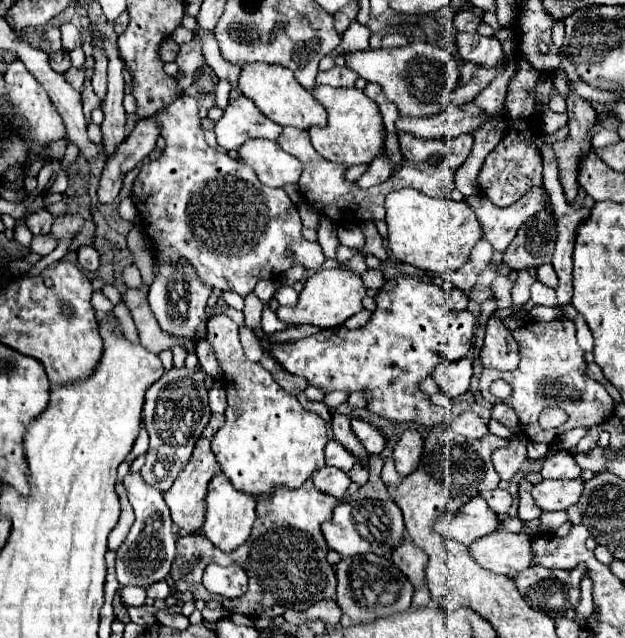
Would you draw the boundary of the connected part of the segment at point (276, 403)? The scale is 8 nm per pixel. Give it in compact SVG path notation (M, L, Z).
M227 315L209 319L207 343L211 343L223 369L229 403L225 409L225 425L211 441L221 469L235 489L255 497L259 493L271 493L277 485L301 487L313 471L325 465L323 449L329 439L327 421L303 409L297 397L287 393L261 363L253 363L245 357L237 323Z

